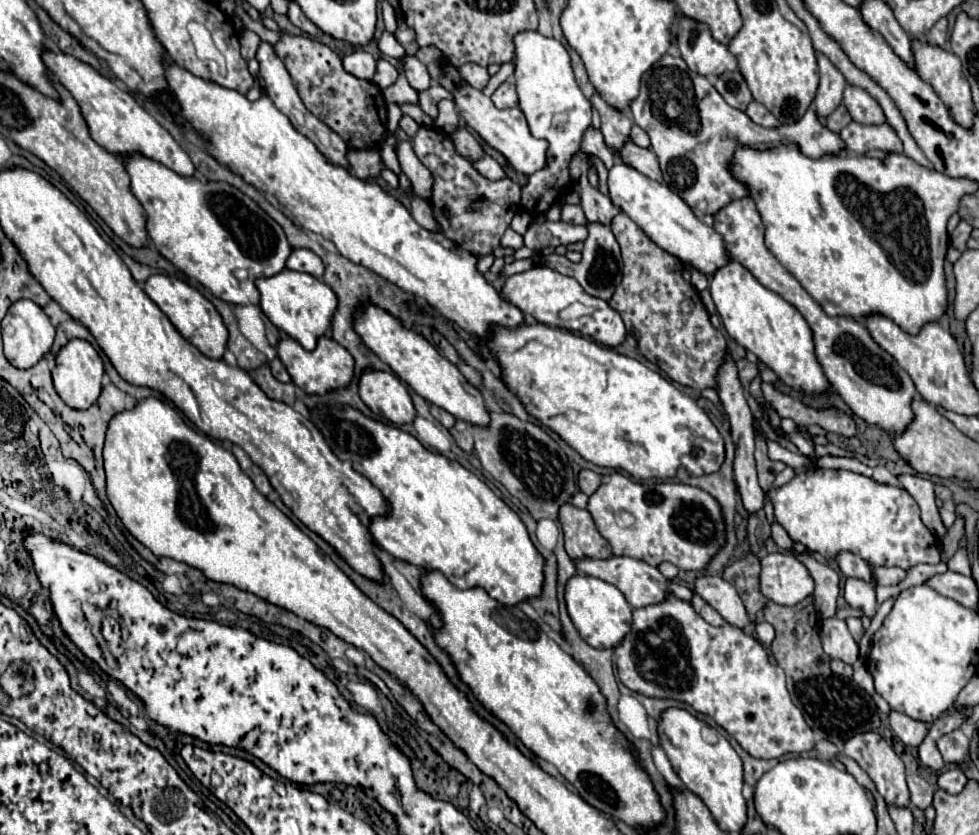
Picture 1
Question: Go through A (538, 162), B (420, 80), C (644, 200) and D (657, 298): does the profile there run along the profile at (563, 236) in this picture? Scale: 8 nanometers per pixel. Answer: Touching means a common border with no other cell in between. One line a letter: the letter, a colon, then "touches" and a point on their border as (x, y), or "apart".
A: apart
B: apart
C: apart
D: apart

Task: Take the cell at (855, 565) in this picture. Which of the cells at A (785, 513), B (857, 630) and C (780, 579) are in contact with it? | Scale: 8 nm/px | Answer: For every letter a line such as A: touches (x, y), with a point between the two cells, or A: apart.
A: touches (856, 555)
B: apart
C: apart

